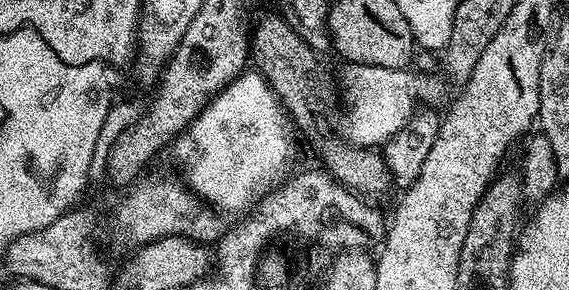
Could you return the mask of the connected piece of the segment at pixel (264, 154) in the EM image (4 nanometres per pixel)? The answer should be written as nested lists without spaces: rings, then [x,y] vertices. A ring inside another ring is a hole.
[[[243,72],[239,74],[233,82],[229,82],[220,93],[214,95],[214,97],[203,106],[202,111],[190,121],[190,127],[188,127],[187,130],[183,130],[182,133],[174,139],[172,149],[174,149],[175,160],[178,161],[180,165],[186,166],[186,178],[184,177],[185,185],[189,187],[203,203],[209,204],[219,211],[227,210],[228,213],[234,214],[237,210],[243,210],[242,212],[249,211],[262,195],[269,194],[271,190],[279,185],[280,179],[283,177],[281,174],[289,168],[290,161],[294,158],[294,138],[290,135],[290,130],[292,131],[292,126],[288,121],[286,108],[278,98],[278,95],[275,94],[274,89],[266,82],[266,79],[257,72]]]

